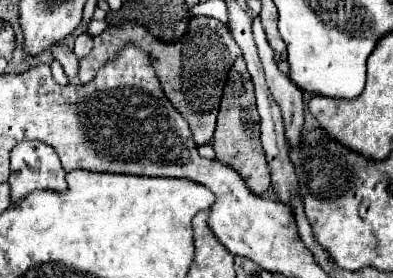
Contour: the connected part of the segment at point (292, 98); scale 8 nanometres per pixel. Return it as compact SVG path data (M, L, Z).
M256 17L252 23L252 31L254 31L254 43L258 47L258 55L264 67L264 75L266 75L266 85L272 93L272 99L276 101L276 105L282 111L282 119L284 119L284 127L286 127L286 139L292 147L300 145L300 133L304 127L304 95L302 91L288 79L288 75L284 75L276 61L274 61L274 51L266 41L266 33L262 29L260 19Z

